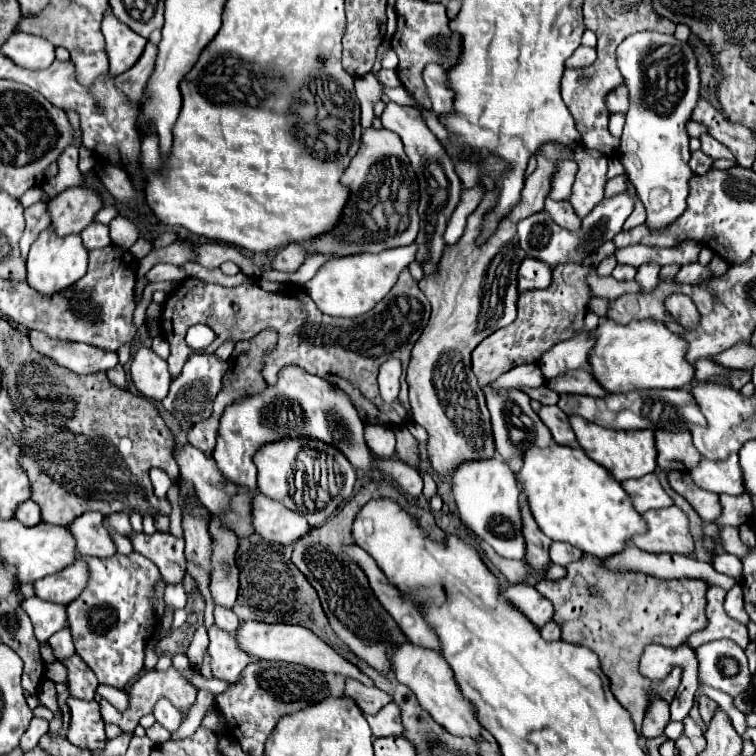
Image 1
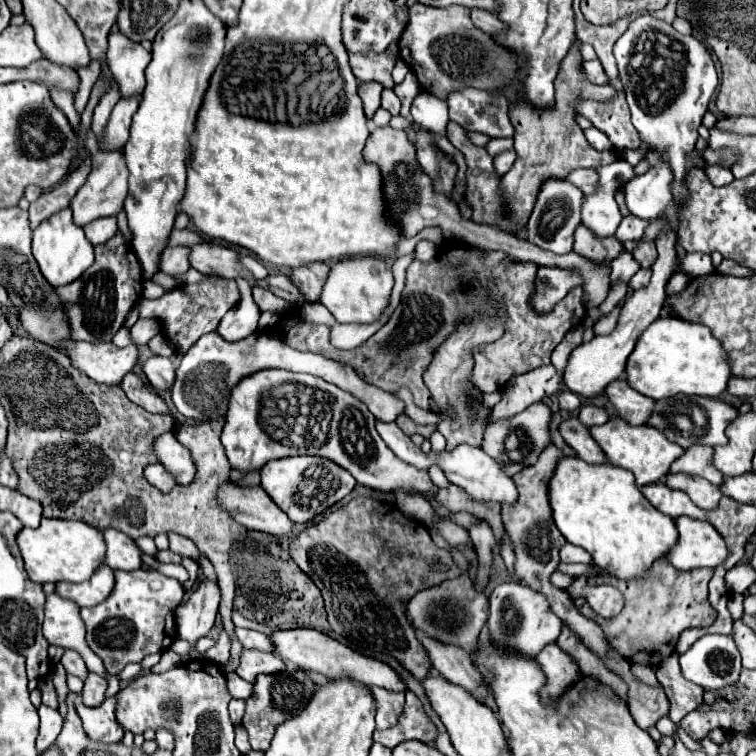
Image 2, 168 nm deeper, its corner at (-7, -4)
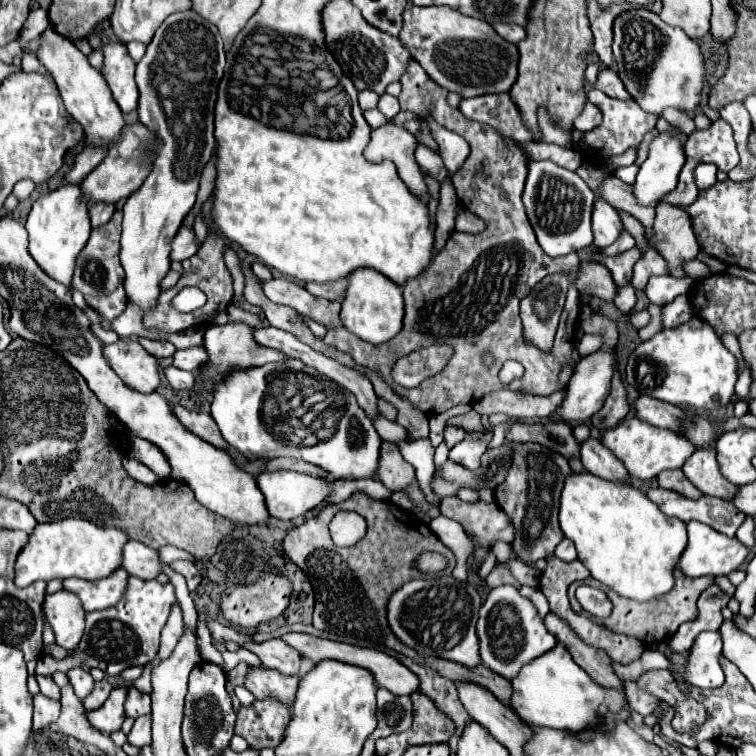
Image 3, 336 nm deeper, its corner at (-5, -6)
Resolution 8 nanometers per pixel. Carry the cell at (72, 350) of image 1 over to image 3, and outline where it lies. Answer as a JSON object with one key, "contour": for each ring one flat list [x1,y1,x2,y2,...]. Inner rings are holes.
{"contour":[[120,340,104,346,104,356,110,360,114,372,140,392,156,392,160,386,158,358,146,352,136,340]]}

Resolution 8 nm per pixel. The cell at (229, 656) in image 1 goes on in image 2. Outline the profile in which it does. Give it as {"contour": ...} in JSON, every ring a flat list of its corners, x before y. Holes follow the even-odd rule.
{"contour":[[242,650,240,664,236,674,248,682,254,682,258,674,274,674,284,670,284,662,274,652,262,652,262,650]]}

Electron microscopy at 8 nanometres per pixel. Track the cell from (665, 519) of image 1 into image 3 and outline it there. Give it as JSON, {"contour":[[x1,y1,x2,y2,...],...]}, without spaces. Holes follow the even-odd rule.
{"contour":[[688,522,688,546,678,566,686,576,692,576,692,578,718,576,718,574,730,574,738,570,746,560,746,556,748,556,748,548,738,538,728,538,702,522]]}

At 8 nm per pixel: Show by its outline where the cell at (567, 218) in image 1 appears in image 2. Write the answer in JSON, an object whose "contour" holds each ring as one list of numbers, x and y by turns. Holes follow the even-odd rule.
{"contour":[[584,224,578,226,578,230,574,232,574,252,594,260,594,262,610,262,612,258,616,258,616,254,622,252,622,244,614,238,598,238,594,236,592,230,588,230]]}

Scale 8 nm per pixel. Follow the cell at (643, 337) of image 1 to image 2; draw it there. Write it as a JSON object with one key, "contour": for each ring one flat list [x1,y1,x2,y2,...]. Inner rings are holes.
{"contour":[[656,318,638,338,634,352,626,362,626,382,640,394,660,400,676,394,718,398,726,390,730,366,722,344,702,324,678,318]]}

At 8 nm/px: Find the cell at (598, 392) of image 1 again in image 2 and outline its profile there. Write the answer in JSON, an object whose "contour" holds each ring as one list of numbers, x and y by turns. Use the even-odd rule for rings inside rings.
{"contour":[[620,378,614,380,614,382,610,382,610,386,606,386,604,396,614,406,614,410,618,412,618,416,624,418,626,422,630,422,632,426,644,424,646,418,652,412,652,406,654,406,652,398,646,398,646,396,638,394,636,390,632,390]]}

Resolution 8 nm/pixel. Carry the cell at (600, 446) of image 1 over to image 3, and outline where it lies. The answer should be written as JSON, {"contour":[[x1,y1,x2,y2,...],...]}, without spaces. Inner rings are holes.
{"contour":[[636,416,632,418,624,418,616,428,606,430,602,444,612,450,612,454,624,462,628,474,632,478,638,480,650,480,654,476,658,476,664,470,676,470,682,468,684,462,692,456,692,452,696,450,692,446,690,440,684,440,684,436,672,432,672,430,664,430,664,428,656,428]]}

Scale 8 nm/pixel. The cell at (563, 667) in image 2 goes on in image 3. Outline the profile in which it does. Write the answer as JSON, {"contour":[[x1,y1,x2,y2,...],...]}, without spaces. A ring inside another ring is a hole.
{"contour":[[556,644,552,650,522,666,520,674,512,680,512,710,534,728,554,728,568,732,584,732,594,724,600,724,604,732,612,732,618,722,628,722,628,702,622,690,604,688,596,684,566,652]]}

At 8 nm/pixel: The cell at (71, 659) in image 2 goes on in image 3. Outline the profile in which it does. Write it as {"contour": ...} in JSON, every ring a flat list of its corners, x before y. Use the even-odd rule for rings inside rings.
{"contour":[[72,668,72,670,68,672,68,678,70,678,70,684,74,686,74,694,76,694,80,700,84,700,84,698,92,692,92,688,94,688,92,676,90,676,86,670,82,670,82,668]]}

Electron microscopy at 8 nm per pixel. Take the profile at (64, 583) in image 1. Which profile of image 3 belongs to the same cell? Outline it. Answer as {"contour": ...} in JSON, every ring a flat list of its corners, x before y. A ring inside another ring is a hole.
{"contour":[[118,568,112,576,102,578,102,580,80,580,80,578,66,578,64,588,78,594,84,610,104,610,110,606,116,606,120,598,124,596,126,582,128,582,128,572,124,568]]}

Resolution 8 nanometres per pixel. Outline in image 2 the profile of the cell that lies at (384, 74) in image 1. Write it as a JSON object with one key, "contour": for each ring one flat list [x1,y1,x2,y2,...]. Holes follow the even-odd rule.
{"contour":[[384,52,380,54,350,54,350,66,354,68,354,76,362,82,366,80,374,80,380,82,384,88,394,88,394,80,392,80,392,66,394,66,394,58,386,56]]}

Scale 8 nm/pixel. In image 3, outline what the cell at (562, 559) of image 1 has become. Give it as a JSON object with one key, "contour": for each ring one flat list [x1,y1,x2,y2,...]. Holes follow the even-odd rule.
{"contour":[[562,538,562,540,560,540,560,544,556,546,554,556,556,556,556,558,560,558,560,560,564,560,564,562,572,562,572,560,576,560,576,548,574,548,572,540]]}

